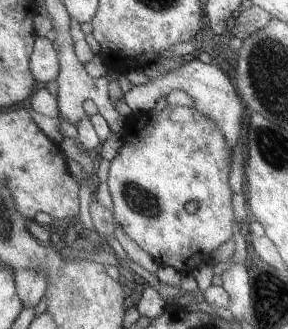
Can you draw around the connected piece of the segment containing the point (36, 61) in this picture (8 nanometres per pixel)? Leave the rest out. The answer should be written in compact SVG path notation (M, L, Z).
M38 37L36 50L30 59L30 70L34 78L42 85L57 80L59 75L59 60L57 49L52 37Z

